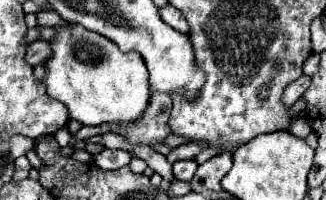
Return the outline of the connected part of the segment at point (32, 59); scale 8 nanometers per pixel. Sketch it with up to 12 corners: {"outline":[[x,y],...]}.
{"outline":[[34,41],[26,49],[28,63],[44,63],[50,55],[46,41]]}

